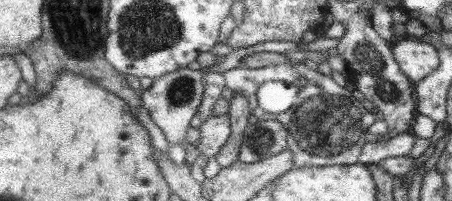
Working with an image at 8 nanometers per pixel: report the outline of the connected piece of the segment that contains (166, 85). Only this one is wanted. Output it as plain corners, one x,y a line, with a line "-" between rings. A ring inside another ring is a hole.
177,69
175,72
165,73
163,77
155,78
149,88
139,91
141,106
147,110
153,123
161,129
167,145
174,143
183,145
183,141
186,139
186,129
201,101
202,73
203,70

